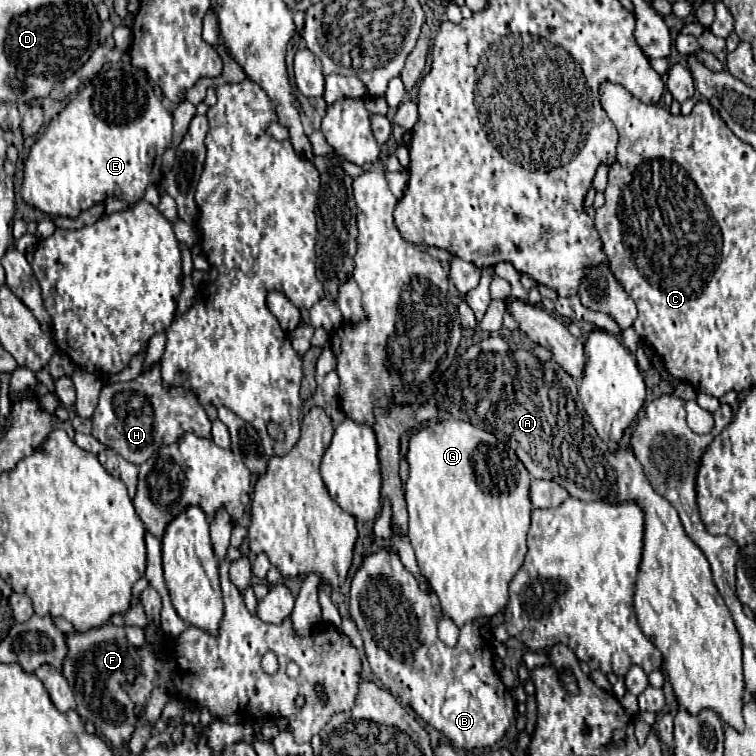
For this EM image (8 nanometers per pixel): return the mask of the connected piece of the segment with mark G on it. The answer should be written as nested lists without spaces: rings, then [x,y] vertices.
[[[438,421],[410,435],[408,481],[404,487],[408,503],[408,537],[416,551],[422,575],[438,593],[444,613],[462,627],[478,617],[494,617],[508,603],[508,583],[526,557],[526,533],[530,527],[530,475],[516,453],[492,433],[468,421]]]

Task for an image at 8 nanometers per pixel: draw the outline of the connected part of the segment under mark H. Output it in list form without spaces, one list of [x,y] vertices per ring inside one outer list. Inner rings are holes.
[[[152,365],[132,381],[104,385],[100,403],[92,415],[92,435],[134,465],[142,465],[154,451],[174,443],[186,431],[192,431],[198,437],[210,437],[210,425],[212,423],[194,391],[186,387],[166,389],[162,385],[160,365]]]

